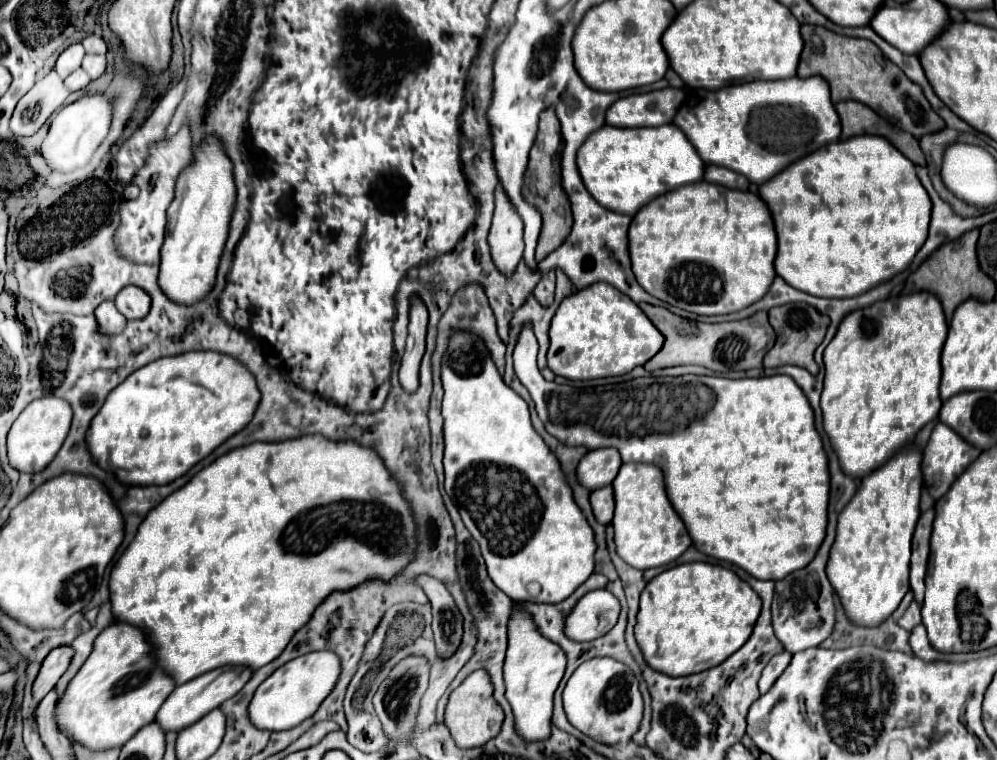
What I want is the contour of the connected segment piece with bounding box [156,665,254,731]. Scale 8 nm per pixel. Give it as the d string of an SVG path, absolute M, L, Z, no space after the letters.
M226 665L226 667L218 667L214 671L208 671L208 673L196 677L184 685L178 685L170 693L170 697L164 701L164 705L160 707L156 721L162 725L164 731L180 731L192 723L196 723L198 719L202 719L212 709L220 707L226 699L234 697L246 685L246 681L250 681L252 673L254 671L244 667L244 665Z

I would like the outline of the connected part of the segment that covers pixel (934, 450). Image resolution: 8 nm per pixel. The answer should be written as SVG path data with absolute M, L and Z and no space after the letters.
M938 423L930 435L930 441L924 449L922 473L928 493L934 499L940 499L956 477L980 455L980 449L962 441L948 425Z

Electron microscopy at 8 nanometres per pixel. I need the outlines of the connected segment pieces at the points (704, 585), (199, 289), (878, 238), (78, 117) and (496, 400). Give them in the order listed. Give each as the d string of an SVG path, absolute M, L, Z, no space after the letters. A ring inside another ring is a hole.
M684 563L652 581L640 595L636 641L652 669L666 675L692 675L720 665L752 635L760 615L758 593L734 571L710 563Z
M206 139L196 149L192 165L178 177L176 197L168 207L168 227L162 245L158 283L162 291L180 305L194 305L194 301L200 301L212 289L228 237L234 201L236 185L230 159L224 155L222 145L218 145L218 139Z
M856 135L844 141L836 141L836 143L828 143L820 149L816 149L814 153L790 163L786 169L782 169L782 173L776 173L770 181L764 181L758 189L758 195L762 197L762 201L768 205L772 219L774 219L774 227L776 227L776 235L778 235L778 251L776 251L776 259L774 259L774 269L776 275L780 275L790 287L816 295L816 297L856 297L866 293L868 289L892 279L894 275L898 275L900 271L904 271L912 259L914 253L918 253L918 249L922 247L922 241L926 241L926 233L928 233L928 223L930 223L930 197L926 193L926 189L922 187L920 179L916 177L916 169L910 161L906 161L906 157L902 157L902 153L898 153L898 149L894 149L890 145L890 141L886 141L884 137L876 137L876 135Z
M104 93L84 95L78 101L66 105L52 121L48 137L42 143L42 155L46 163L56 171L74 171L90 163L94 151L104 141L112 123L112 97Z
M456 333L452 339L450 339L450 347L444 355L444 361L442 361L442 385L444 385L444 401L442 401L442 417L444 417L444 441L446 441L446 449L444 449L444 471L446 471L446 483L444 483L444 489L446 493L452 497L454 505L458 507L460 515L462 515L462 521L466 525L466 529L472 533L472 537L478 541L480 549L482 549L482 557L486 561L486 567L488 567L488 575L490 579L496 583L498 589L502 589L516 605L522 605L524 601L532 601L532 603L560 603L564 601L566 597L570 597L592 573L594 573L594 553L598 549L596 545L596 539L594 539L594 531L592 527L588 525L582 509L576 505L574 497L572 497L572 489L566 481L566 475L556 459L556 455L548 449L548 445L544 443L544 439L534 431L532 423L530 423L530 411L528 411L528 403L518 395L514 393L500 377L494 361L490 359L490 355L486 353L484 349L484 343L478 341L478 337L470 335L470 333ZM528 583L540 583L542 591L540 595L532 597L528 595L528 589L526 585Z

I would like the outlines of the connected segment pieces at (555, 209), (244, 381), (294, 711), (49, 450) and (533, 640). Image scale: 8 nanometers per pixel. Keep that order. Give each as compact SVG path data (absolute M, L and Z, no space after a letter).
M546 109L540 115L540 129L534 141L534 147L530 149L530 161L524 175L524 187L522 197L532 207L536 207L542 215L542 231L538 237L536 247L536 261L540 263L548 253L558 249L572 229L572 213L570 213L570 201L566 201L566 195L560 189L560 151L562 151L562 135L560 135L560 123L554 115L554 109Z
M188 351L152 361L118 385L106 399L106 405L102 405L98 417L94 417L90 433L86 433L86 443L90 445L90 453L94 453L94 461L110 469L118 481L126 485L166 485L242 431L254 417L258 403L260 391L254 375L238 359L216 351Z
M316 651L302 655L276 669L254 693L250 703L250 719L256 727L268 731L284 731L300 725L316 713L320 703L332 693L340 677L340 657L332 651Z
M42 397L32 401L20 417L14 421L10 433L8 433L8 459L10 465L18 471L36 473L42 467L46 467L56 453L60 451L72 423L72 407L68 401L60 397Z
M514 607L508 623L508 651L504 661L504 681L506 699L512 705L516 717L516 729L526 737L526 741L546 739L550 735L552 723L552 695L566 669L566 655L562 649L540 635L532 615L524 607Z

